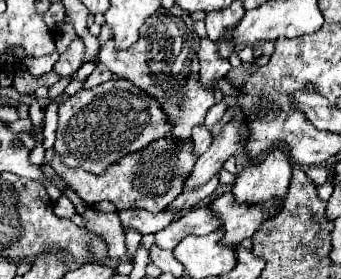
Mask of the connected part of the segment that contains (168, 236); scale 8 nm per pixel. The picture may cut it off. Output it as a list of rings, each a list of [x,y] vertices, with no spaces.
[[[207,206],[201,208],[193,208],[189,212],[183,212],[181,218],[173,220],[167,228],[155,232],[155,244],[167,250],[173,250],[173,246],[177,246],[177,242],[181,242],[185,236],[203,236],[209,232],[215,232],[219,228],[219,222],[213,218],[213,214],[209,214]]]

